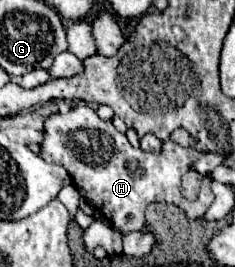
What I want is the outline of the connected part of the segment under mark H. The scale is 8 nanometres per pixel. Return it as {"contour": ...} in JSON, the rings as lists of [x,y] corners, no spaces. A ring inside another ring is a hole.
{"contour":[[[76,106],[66,114],[52,114],[46,120],[44,130],[46,136],[40,156],[46,162],[62,164],[74,176],[76,186],[82,186],[88,192],[88,198],[94,202],[96,210],[116,228],[120,228],[122,234],[144,228],[144,212],[150,202],[176,204],[188,218],[198,218],[214,200],[210,174],[202,176],[202,188],[196,200],[190,202],[180,192],[180,178],[192,170],[192,164],[200,158],[198,150],[182,148],[172,140],[166,140],[158,154],[134,148],[126,134],[118,132],[110,120],[98,118],[90,106]],[[128,216],[132,216],[132,220],[128,220]]]}

